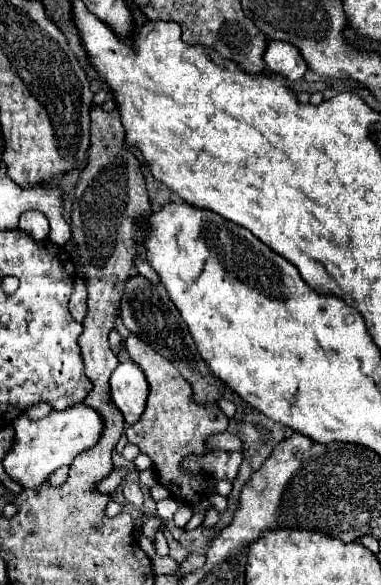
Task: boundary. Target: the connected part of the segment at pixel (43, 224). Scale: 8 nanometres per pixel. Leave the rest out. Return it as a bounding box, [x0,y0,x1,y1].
[19,211,49,241]

